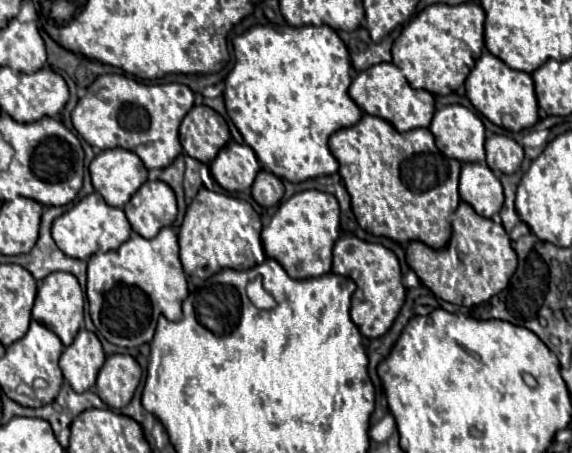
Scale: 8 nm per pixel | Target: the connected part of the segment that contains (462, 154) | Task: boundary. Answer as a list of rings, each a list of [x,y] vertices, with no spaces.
[[[446,105],[434,113],[430,131],[446,157],[462,163],[484,161],[484,125],[462,105]]]

